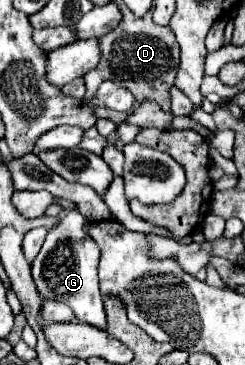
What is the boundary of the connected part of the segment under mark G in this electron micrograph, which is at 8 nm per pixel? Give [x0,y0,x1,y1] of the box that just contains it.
[31,210,107,328]

